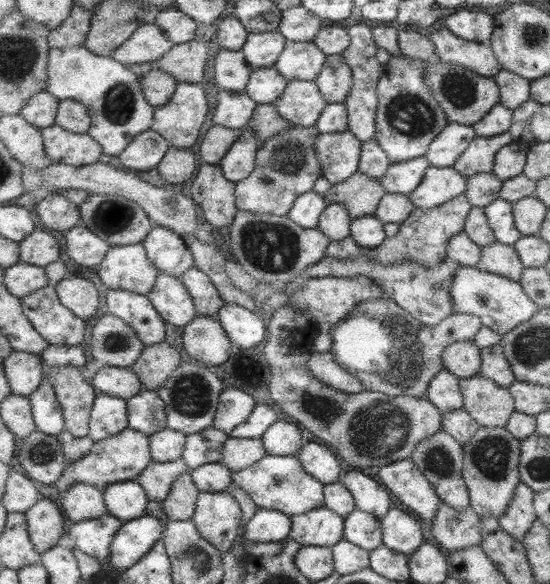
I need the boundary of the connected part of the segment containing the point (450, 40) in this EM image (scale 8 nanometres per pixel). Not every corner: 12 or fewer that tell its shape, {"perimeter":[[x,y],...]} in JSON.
{"perimeter":[[432,31],[440,62],[487,78],[503,70],[491,46]]}

